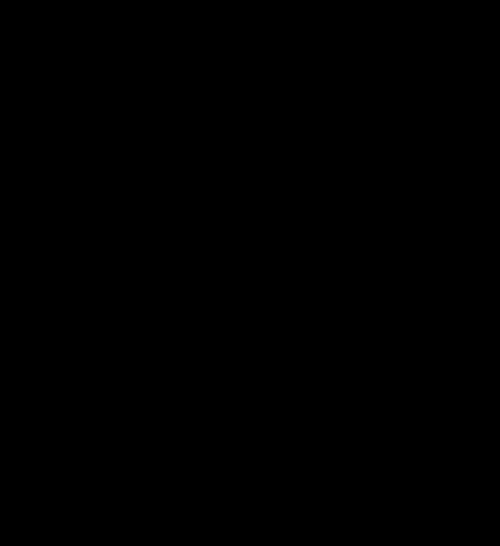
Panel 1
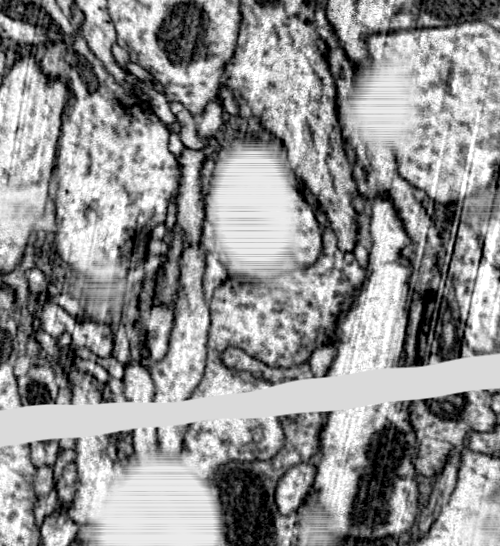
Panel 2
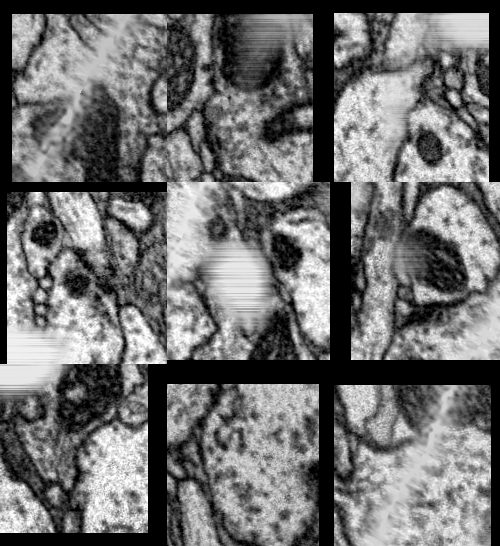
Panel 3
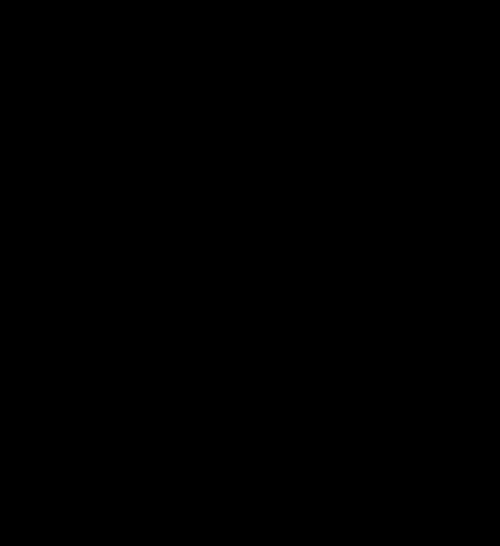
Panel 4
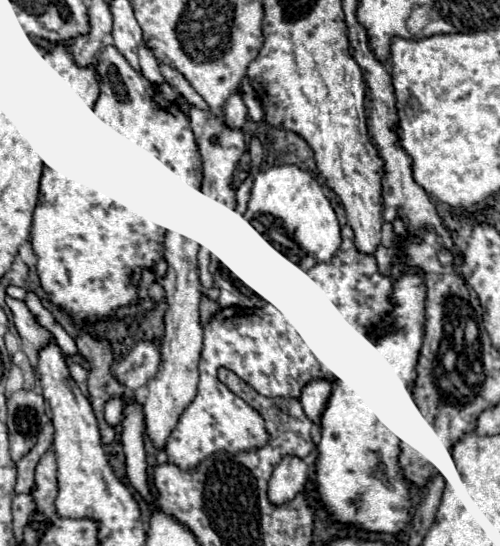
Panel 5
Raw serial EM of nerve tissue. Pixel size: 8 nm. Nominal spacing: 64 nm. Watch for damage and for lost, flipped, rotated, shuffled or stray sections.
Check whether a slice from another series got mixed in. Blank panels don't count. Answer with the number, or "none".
none

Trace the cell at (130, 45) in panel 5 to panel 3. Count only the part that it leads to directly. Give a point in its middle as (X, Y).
(444, 60)

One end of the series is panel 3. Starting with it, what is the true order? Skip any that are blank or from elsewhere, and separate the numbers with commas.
3, 5, 2

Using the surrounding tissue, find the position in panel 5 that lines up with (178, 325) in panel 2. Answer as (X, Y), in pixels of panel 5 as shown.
(170, 344)

